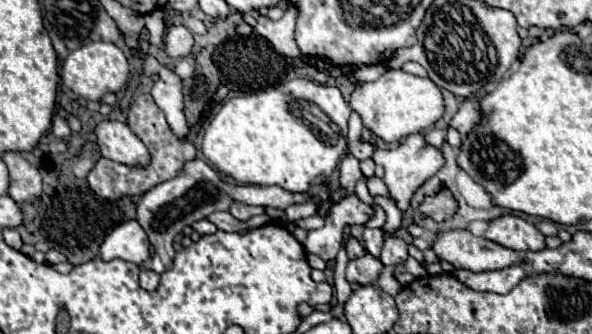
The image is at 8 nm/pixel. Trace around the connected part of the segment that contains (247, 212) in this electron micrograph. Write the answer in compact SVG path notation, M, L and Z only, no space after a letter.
M233 201L231 207L229 207L229 213L231 213L233 217L237 217L239 221L247 221L247 219L253 217L253 215L265 213L265 209L263 209L263 207L253 207L253 205L245 205L245 203Z

